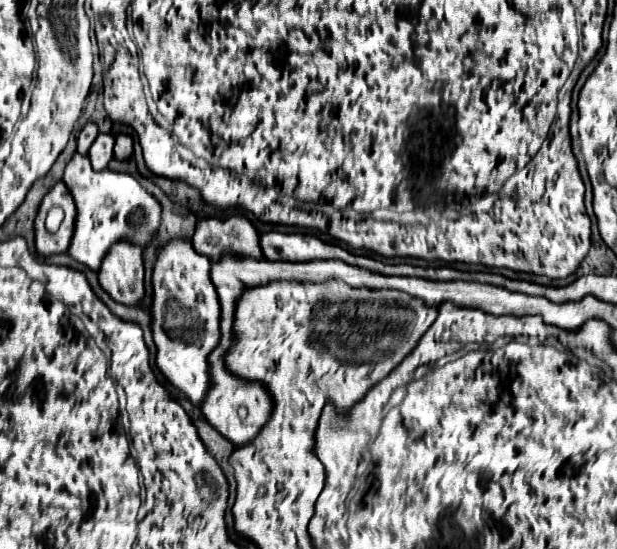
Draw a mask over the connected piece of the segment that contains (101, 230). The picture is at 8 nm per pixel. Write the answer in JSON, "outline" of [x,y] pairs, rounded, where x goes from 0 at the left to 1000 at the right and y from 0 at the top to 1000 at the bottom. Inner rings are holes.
{"outline":[[[122,279],[112,293],[102,330],[115,341],[122,373],[128,377],[128,406],[122,406],[122,428],[112,450],[112,464],[128,479],[157,494],[170,472],[180,446],[193,439],[209,439],[225,450],[238,450],[258,424],[261,410],[261,370],[229,341],[229,333],[212,315],[196,311],[154,311],[141,282]],[[229,384],[229,399],[216,403],[212,388]]]}

